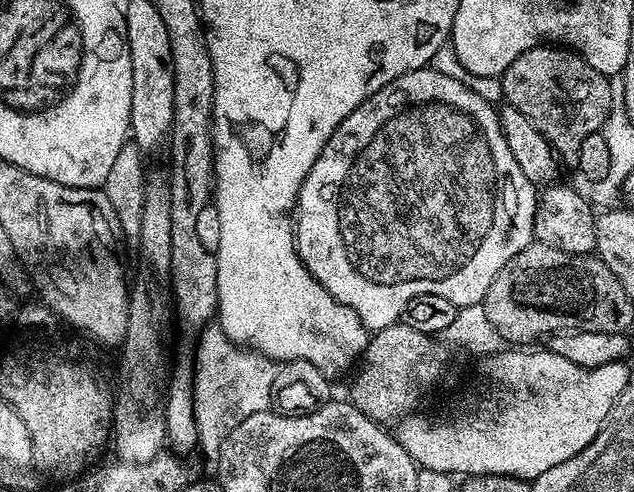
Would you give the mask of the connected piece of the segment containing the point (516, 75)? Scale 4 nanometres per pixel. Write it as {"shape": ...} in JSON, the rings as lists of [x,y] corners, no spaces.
{"shape":[[[543,44],[533,46],[528,52],[516,56],[512,64],[500,76],[502,80],[502,97],[512,108],[524,112],[532,124],[548,140],[548,144],[554,150],[555,155],[563,163],[577,163],[580,144],[588,136],[599,133],[606,123],[606,117],[610,115],[610,110],[616,105],[616,96],[610,87],[610,78],[607,75],[596,72],[592,64],[584,61],[580,55],[575,54],[569,48],[559,48],[554,44]]]}

